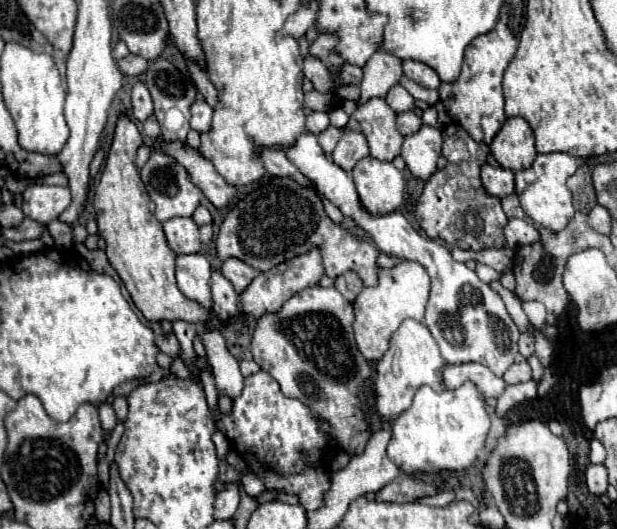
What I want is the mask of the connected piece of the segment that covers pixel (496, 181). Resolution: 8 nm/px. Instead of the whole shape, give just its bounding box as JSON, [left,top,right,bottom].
[482,165,514,199]

